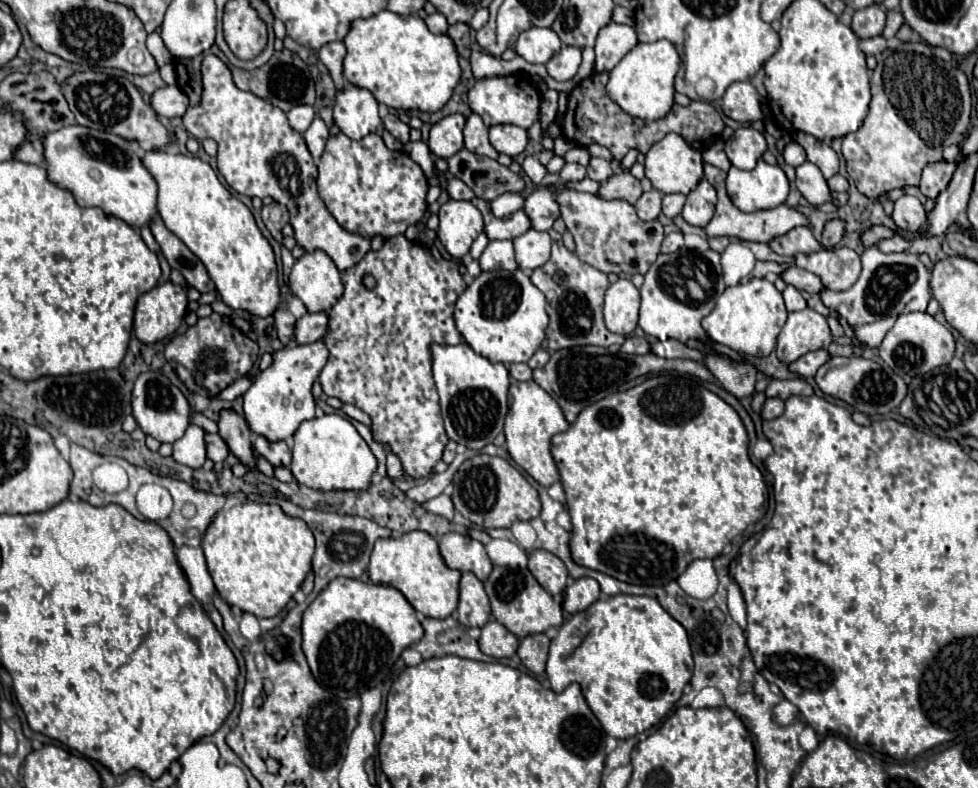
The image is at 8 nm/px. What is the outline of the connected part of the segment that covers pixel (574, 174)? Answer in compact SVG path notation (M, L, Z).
M564 164L564 168L560 170L562 182L578 182L584 176L586 176L586 168L580 164Z

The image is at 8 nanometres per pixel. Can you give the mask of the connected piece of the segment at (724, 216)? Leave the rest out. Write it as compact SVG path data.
M706 164L706 166L704 166L704 176L706 176L706 180L714 186L714 190L716 190L716 194L718 194L716 214L714 214L714 218L708 222L708 226L704 228L704 230L706 230L706 234L708 234L710 238L714 238L714 236L730 236L730 238L738 238L738 240L764 242L764 244L768 244L768 242L772 242L774 238L784 236L784 234L786 234L786 232L790 232L792 228L808 226L808 224L810 224L810 220L808 220L802 212L798 212L798 210L794 210L794 208L790 208L790 206L786 206L786 204L780 204L780 206L770 208L770 210L742 212L740 208L736 208L736 206L734 206L734 202L732 202L732 200L730 200L730 196L726 194L726 188L724 188L726 172L722 172L720 168L714 168L714 166Z

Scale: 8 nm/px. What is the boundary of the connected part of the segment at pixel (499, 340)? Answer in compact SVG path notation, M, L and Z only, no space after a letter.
M522 270L482 272L456 300L454 320L466 344L490 362L528 362L540 348L548 326L546 298Z

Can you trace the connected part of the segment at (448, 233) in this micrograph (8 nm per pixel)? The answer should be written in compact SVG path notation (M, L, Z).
M448 200L442 204L438 238L452 258L462 258L470 252L474 238L484 230L480 210L472 202Z

